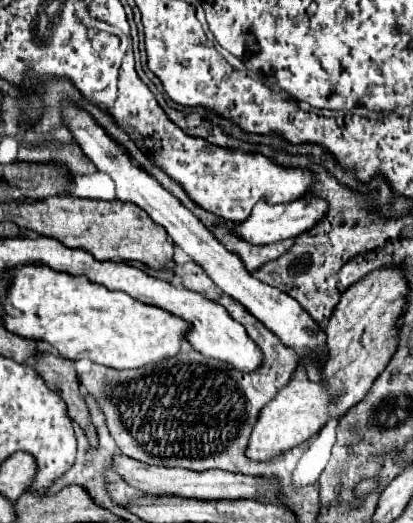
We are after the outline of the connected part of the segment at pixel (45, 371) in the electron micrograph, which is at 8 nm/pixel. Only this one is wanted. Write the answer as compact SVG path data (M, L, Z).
M44 351L36 357L36 371L46 381L46 385L66 401L70 417L84 429L88 443L96 449L98 435L96 435L96 427L92 425L88 405L80 393L80 381L74 369L74 361Z

